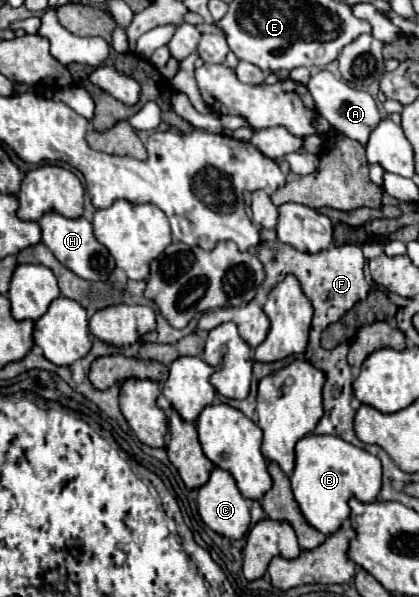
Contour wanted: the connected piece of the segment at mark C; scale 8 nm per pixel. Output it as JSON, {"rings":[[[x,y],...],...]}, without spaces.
{"rings":[[[214,469],[210,475],[210,481],[198,489],[198,513],[202,521],[216,533],[228,537],[228,539],[242,539],[250,527],[250,507],[246,499],[240,495],[234,477],[224,469]]]}

